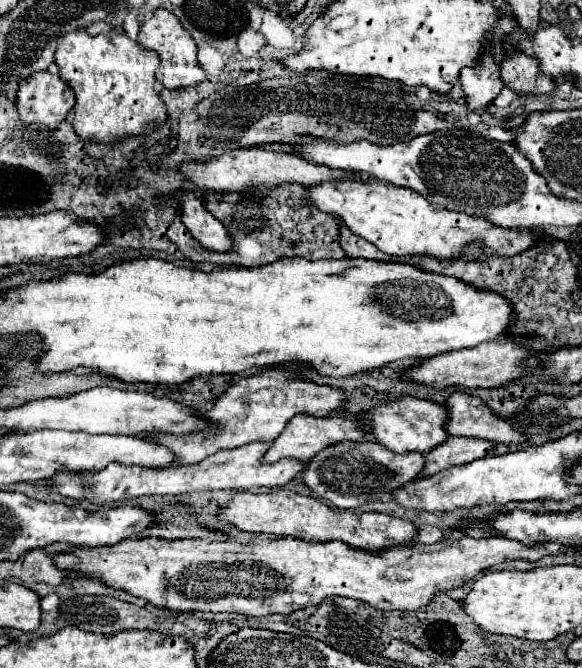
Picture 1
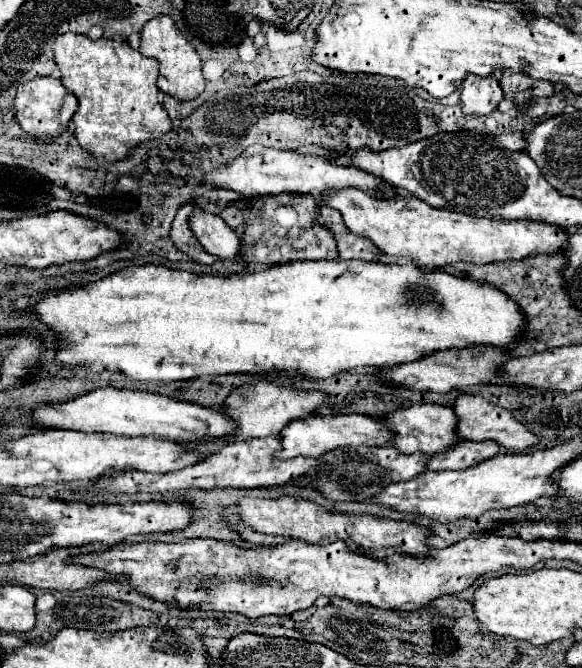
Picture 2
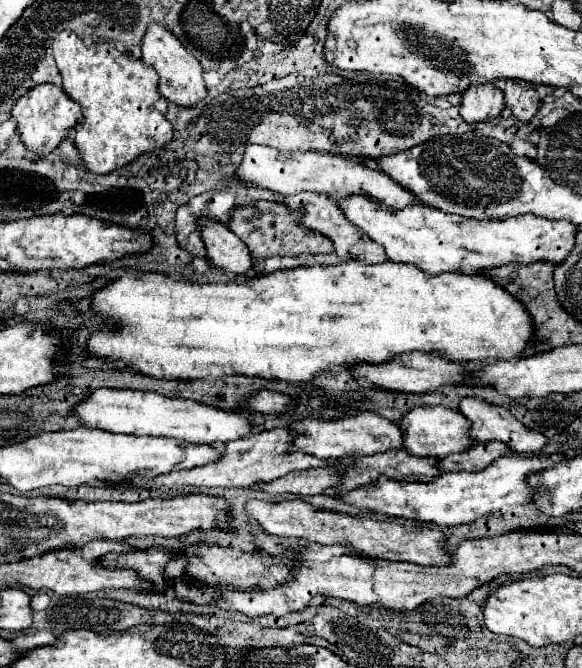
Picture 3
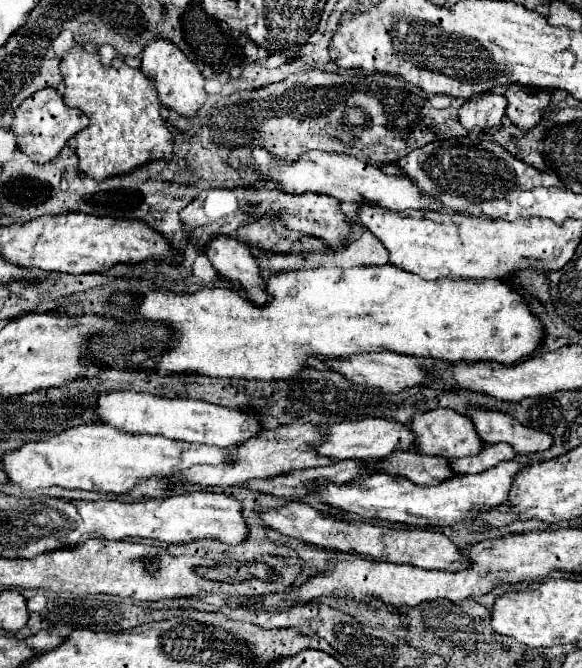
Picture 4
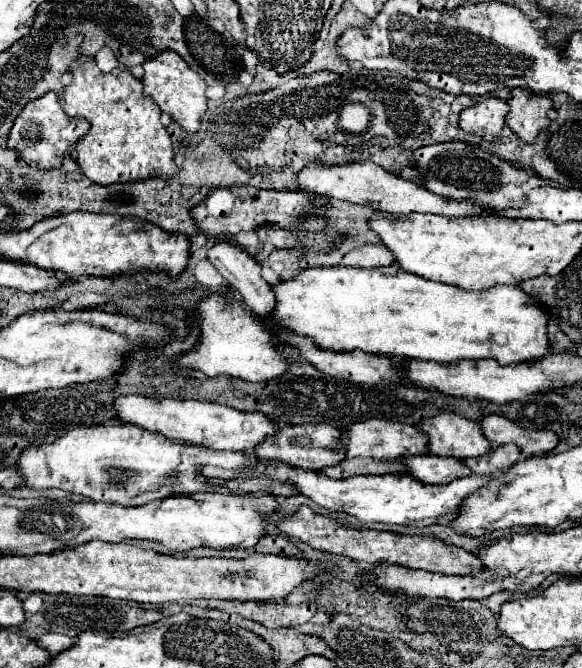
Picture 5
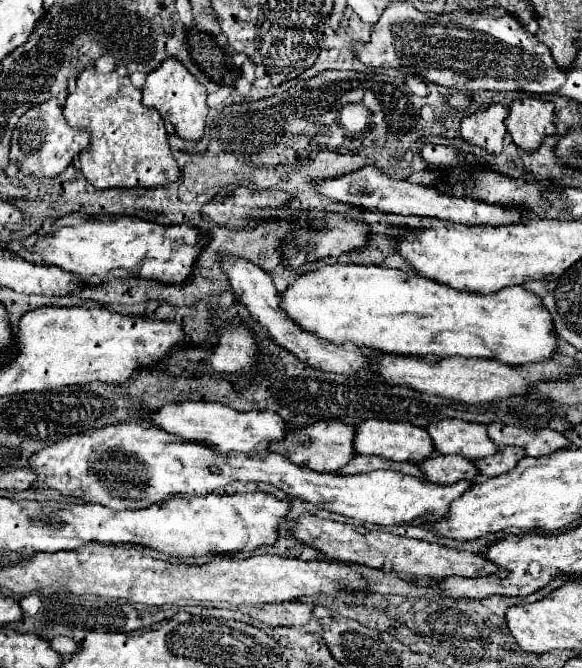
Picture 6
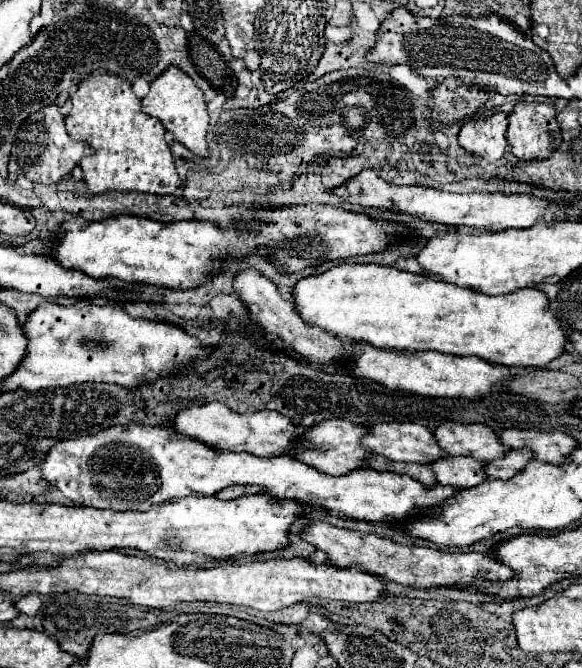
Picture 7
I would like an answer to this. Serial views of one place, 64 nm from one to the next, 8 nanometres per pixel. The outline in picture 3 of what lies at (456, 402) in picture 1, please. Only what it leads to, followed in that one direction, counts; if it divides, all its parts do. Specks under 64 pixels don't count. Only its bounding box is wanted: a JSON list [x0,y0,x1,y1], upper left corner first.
[460,398,546,452]

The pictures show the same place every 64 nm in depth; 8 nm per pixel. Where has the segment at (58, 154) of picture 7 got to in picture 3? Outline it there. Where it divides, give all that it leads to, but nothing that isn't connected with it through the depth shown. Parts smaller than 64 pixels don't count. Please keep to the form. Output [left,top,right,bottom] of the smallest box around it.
[12,84,84,158]

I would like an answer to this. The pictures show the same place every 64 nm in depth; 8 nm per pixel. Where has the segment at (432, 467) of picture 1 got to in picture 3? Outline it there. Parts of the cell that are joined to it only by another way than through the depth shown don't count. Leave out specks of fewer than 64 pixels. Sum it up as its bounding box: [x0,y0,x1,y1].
[438,442,510,472]

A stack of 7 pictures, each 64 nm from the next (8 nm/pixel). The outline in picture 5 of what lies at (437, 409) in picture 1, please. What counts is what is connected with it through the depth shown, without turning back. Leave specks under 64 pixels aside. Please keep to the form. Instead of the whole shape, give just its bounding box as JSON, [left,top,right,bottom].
[422,412,492,460]

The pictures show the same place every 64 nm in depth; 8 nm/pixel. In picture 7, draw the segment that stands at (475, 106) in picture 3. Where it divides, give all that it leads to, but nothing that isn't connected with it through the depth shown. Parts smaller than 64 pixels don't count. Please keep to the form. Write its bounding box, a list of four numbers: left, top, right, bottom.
[458,112,508,162]

